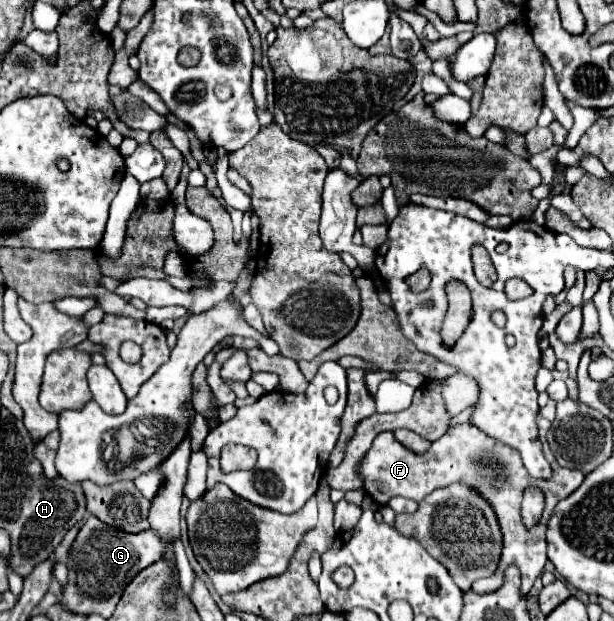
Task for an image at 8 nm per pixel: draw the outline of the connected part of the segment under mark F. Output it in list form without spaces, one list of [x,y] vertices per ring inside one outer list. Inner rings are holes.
[[[541,415],[537,417],[537,429],[539,429],[539,441],[543,443],[543,455],[545,459],[551,463],[553,475],[551,479],[533,479],[529,477],[529,473],[523,467],[523,461],[519,457],[519,451],[511,449],[509,445],[503,445],[501,441],[493,441],[489,439],[485,433],[481,433],[475,425],[471,423],[459,423],[453,429],[449,429],[445,435],[437,441],[431,443],[430,450],[426,455],[413,453],[411,449],[405,449],[391,431],[383,431],[379,433],[379,437],[373,441],[373,447],[369,449],[369,453],[365,455],[363,463],[361,463],[361,475],[365,479],[365,489],[369,493],[369,497],[377,503],[377,505],[387,505],[391,497],[409,497],[413,501],[423,501],[429,493],[433,493],[435,489],[453,485],[453,483],[463,483],[475,491],[479,491],[485,501],[493,507],[495,517],[499,517],[499,527],[503,533],[503,551],[501,551],[501,561],[499,567],[495,571],[493,577],[489,579],[479,579],[473,583],[473,589],[477,593],[491,593],[497,591],[501,581],[503,581],[503,571],[507,565],[515,563],[521,569],[523,575],[523,585],[521,585],[521,597],[527,597],[533,581],[543,573],[543,567],[547,563],[547,543],[545,543],[545,531],[547,531],[547,521],[553,513],[553,507],[557,505],[559,499],[565,499],[567,495],[571,495],[571,491],[575,491],[581,481],[583,481],[583,473],[577,469],[563,469],[557,465],[547,441],[545,441],[545,433],[551,427],[551,421],[543,419]],[[529,485],[537,485],[543,493],[545,493],[545,511],[541,517],[541,523],[535,525],[533,529],[525,529],[521,523],[521,499],[523,499],[523,491]]]

